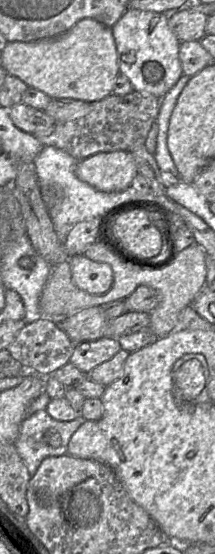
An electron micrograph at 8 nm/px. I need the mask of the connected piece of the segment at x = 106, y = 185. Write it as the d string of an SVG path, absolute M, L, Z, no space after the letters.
M129 151L99 152L78 162L76 176L103 192L123 191L138 174L134 156Z

